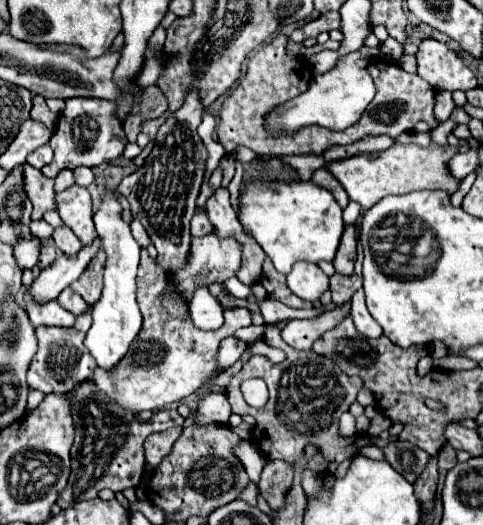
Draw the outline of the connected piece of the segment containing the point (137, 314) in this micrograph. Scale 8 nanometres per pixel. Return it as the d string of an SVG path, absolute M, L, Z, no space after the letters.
M115 191L105 193L101 209L93 215L95 229L103 239L103 249L107 253L107 263L105 263L105 277L103 277L103 291L101 297L91 305L91 315L93 315L93 325L87 331L85 337L85 347L89 349L91 357L97 361L99 367L111 369L127 353L131 341L141 329L141 311L135 301L135 275L139 267L139 243L133 239L129 225L121 221L121 205L115 199Z

